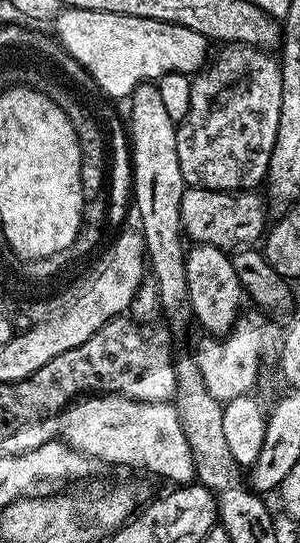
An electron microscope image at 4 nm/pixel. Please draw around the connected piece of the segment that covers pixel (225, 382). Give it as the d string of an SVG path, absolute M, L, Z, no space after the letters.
M260 309L252 310L238 314L236 323L224 338L205 337L207 339L197 347L197 367L201 370L211 397L228 401L240 395L250 394L261 375L261 362L272 351L274 354L278 350L279 327L277 331L276 325L273 324L276 322L266 312Z

